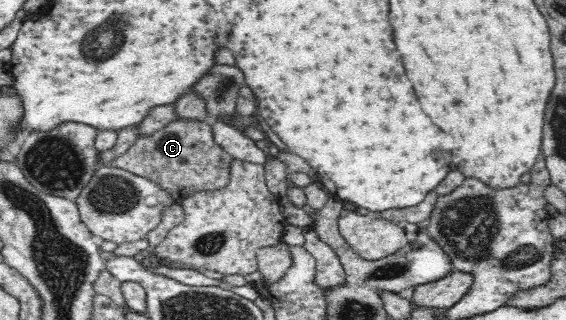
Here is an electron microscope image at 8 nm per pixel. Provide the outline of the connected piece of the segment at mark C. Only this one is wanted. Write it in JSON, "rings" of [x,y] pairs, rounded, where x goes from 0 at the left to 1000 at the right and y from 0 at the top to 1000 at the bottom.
{"rings":[[[313,372],[267,425],[242,431],[221,481],[196,506],[196,519],[269,563],[306,619],[322,622],[336,603],[392,594],[408,563],[408,506],[413,497],[376,438],[373,378]]]}

